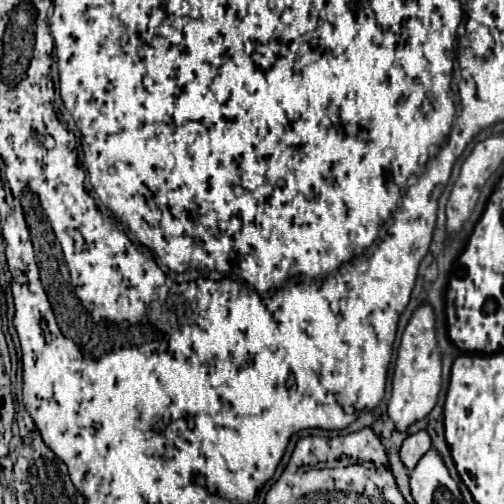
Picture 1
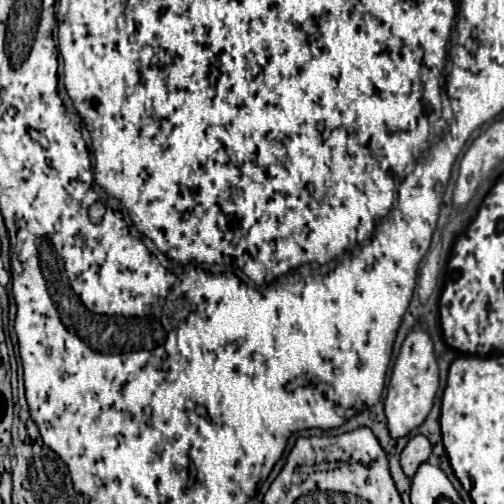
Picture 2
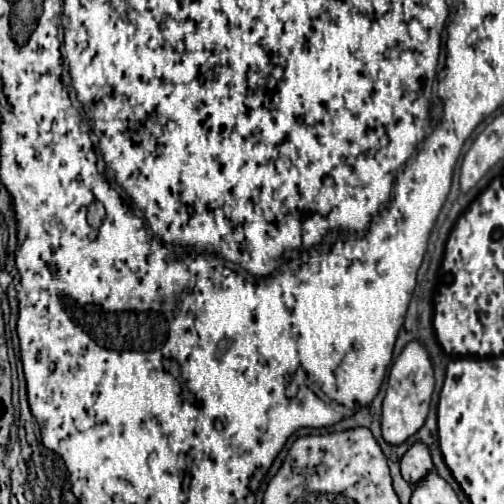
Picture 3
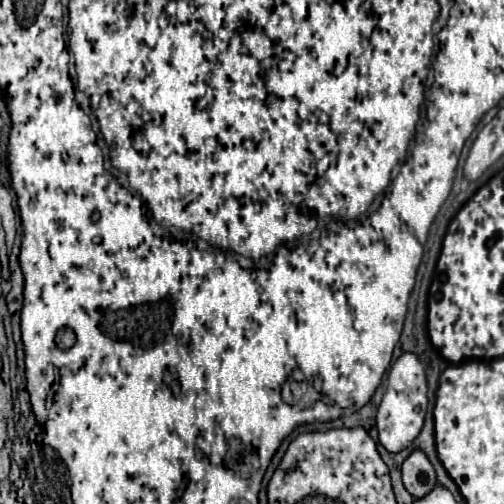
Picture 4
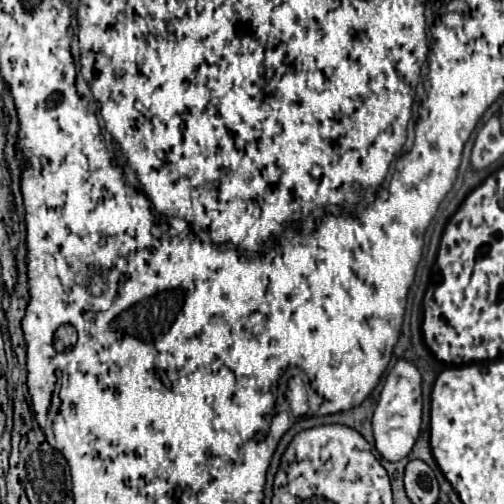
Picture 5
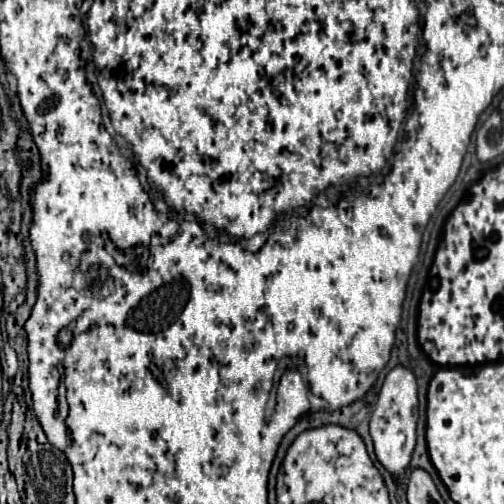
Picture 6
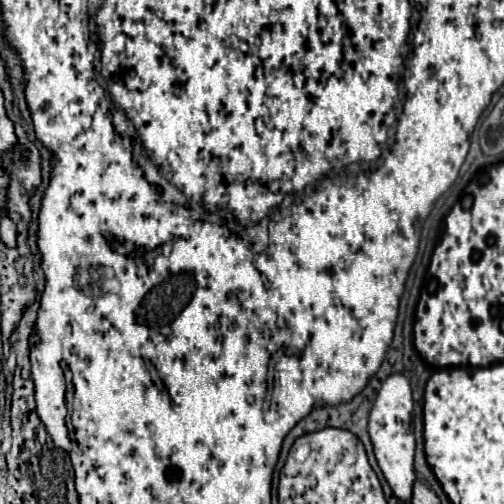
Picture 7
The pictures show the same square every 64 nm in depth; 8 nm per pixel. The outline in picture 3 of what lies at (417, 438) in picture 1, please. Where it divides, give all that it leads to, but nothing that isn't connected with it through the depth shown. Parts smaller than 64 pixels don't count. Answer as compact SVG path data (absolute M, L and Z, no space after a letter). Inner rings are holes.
M414 442L400 460L402 476L410 484L420 480L420 476L424 476L424 472L430 472L432 468L434 466L432 466L430 450L428 450L428 446L424 442Z

